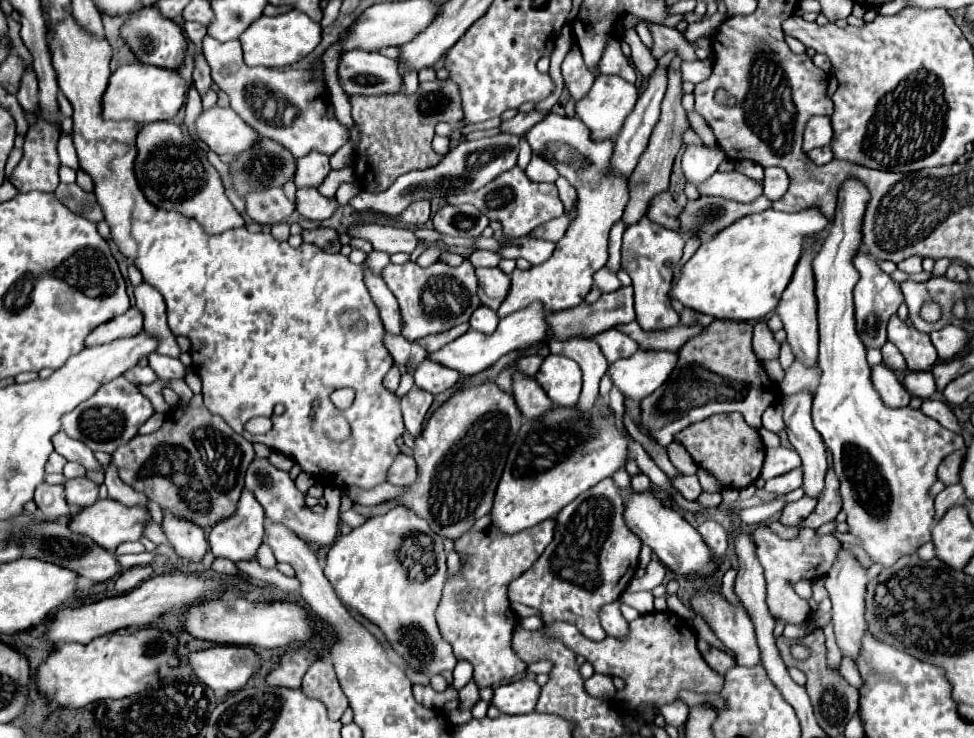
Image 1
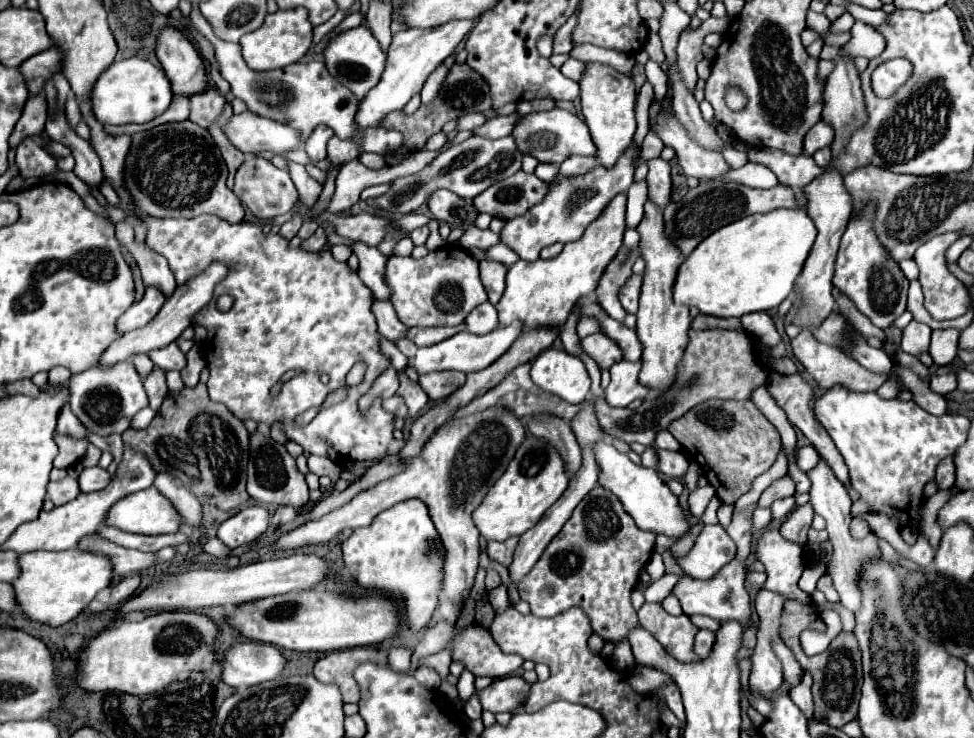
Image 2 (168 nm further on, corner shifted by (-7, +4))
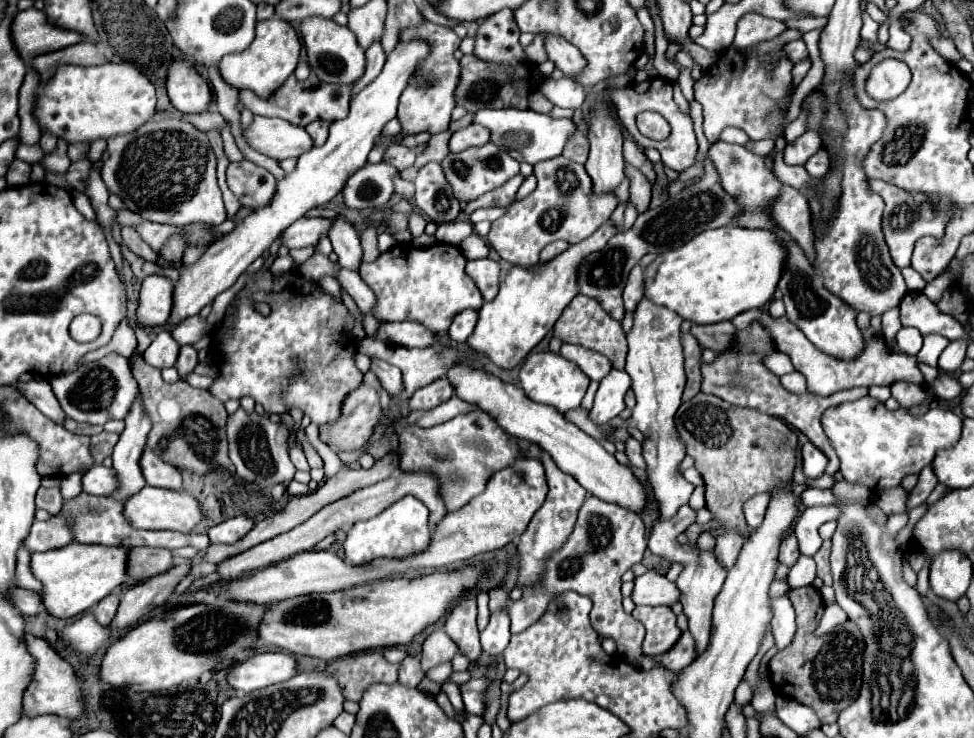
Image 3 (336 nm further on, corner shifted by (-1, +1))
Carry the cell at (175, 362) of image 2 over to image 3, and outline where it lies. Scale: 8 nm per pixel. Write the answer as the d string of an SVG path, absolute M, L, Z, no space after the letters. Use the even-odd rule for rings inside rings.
M159 331L159 333L155 333L155 339L147 347L147 351L143 353L143 357L145 357L145 361L151 367L165 369L165 367L173 367L175 365L177 353L179 353L179 345L169 335L169 331Z

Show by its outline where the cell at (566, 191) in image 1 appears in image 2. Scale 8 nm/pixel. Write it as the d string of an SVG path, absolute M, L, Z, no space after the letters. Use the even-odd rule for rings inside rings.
M569 156L559 168L565 176L577 176L593 170L597 166L597 160L593 156Z

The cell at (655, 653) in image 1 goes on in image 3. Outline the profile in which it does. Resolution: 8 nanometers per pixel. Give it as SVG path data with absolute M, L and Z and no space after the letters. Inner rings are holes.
M635 607L631 613L635 619L639 619L645 629L645 641L643 641L643 653L647 655L659 655L667 653L681 637L681 629L677 627L677 617L669 607Z

